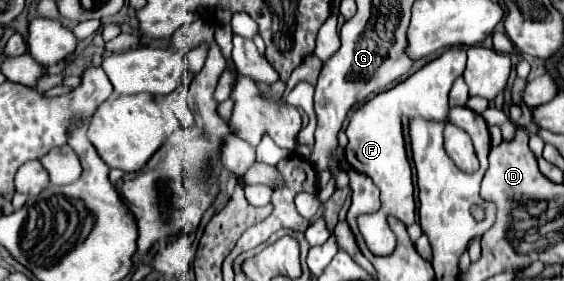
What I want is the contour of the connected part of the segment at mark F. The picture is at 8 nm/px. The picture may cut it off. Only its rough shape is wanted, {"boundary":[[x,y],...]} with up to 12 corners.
{"boundary":[[451,47],[363,103],[347,163],[383,193],[358,217],[375,255],[395,249],[387,215],[415,222],[403,119],[445,121],[465,71]]}

